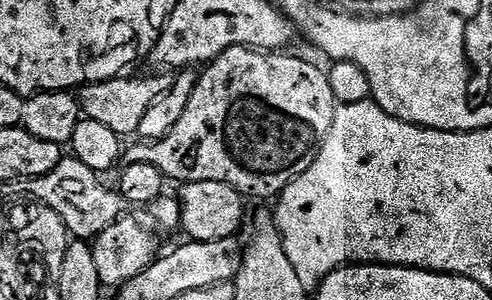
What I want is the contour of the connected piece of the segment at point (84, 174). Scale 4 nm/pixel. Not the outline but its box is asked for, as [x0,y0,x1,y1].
[22,155,126,239]

